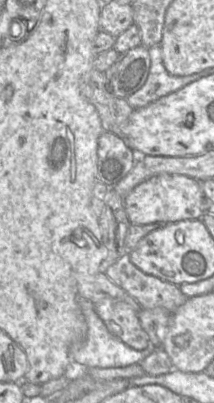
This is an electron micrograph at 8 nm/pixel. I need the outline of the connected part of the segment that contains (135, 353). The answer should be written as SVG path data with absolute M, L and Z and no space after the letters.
M78 297L78 304L87 324L86 338L73 354L73 364L78 369L91 367L117 368L138 364L147 356L149 356L156 348L162 348L151 345L150 340L148 347L144 350L135 350L129 347L118 337L109 332L104 322L96 314L94 310L94 303L88 299Z

